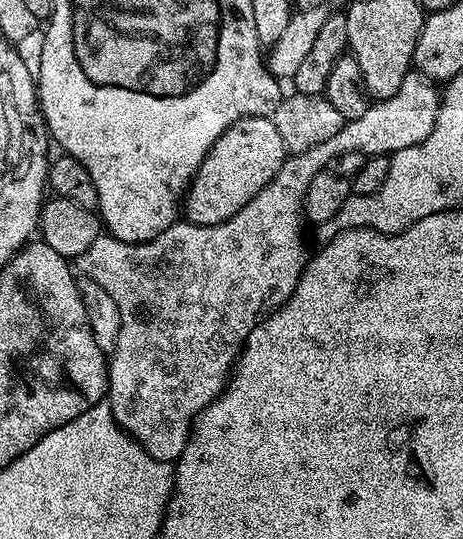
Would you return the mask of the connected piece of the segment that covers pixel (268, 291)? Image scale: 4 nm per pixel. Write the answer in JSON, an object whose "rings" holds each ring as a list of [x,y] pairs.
{"rings":[[[411,72],[405,77],[403,88],[399,88],[399,92],[395,92],[395,96],[387,96],[374,101],[367,108],[367,112],[363,112],[363,116],[359,116],[359,120],[346,122],[343,128],[339,128],[339,132],[335,132],[335,136],[331,136],[331,140],[323,140],[323,144],[315,144],[315,148],[307,148],[307,152],[289,154],[273,179],[251,201],[243,204],[243,208],[239,208],[239,212],[235,212],[235,216],[231,216],[231,220],[214,226],[200,226],[188,220],[178,220],[173,225],[168,226],[163,232],[159,232],[159,236],[155,236],[149,242],[124,242],[113,237],[108,232],[102,232],[91,243],[91,248],[87,248],[87,252],[83,252],[75,259],[76,269],[78,266],[82,270],[80,273],[84,277],[95,280],[95,284],[99,284],[99,288],[105,289],[110,294],[111,300],[115,300],[115,304],[119,304],[121,327],[119,328],[119,340],[115,344],[115,348],[112,350],[111,357],[107,362],[109,368],[107,401],[118,424],[148,454],[155,456],[155,460],[176,463],[177,457],[180,456],[187,444],[193,428],[194,418],[203,412],[203,408],[207,408],[207,404],[214,402],[222,390],[225,389],[229,375],[237,361],[238,354],[241,352],[241,347],[244,346],[247,340],[247,336],[261,321],[268,318],[277,307],[282,306],[295,292],[297,281],[301,279],[301,271],[304,270],[307,261],[305,230],[301,227],[301,222],[303,223],[303,199],[307,192],[307,184],[311,184],[314,176],[322,173],[328,167],[329,161],[335,156],[339,156],[339,152],[363,152],[366,156],[374,154],[392,156],[403,148],[411,148],[415,144],[427,140],[427,136],[431,136],[431,128],[435,128],[435,120],[439,116],[440,107],[441,94],[438,87],[427,76]]]}

